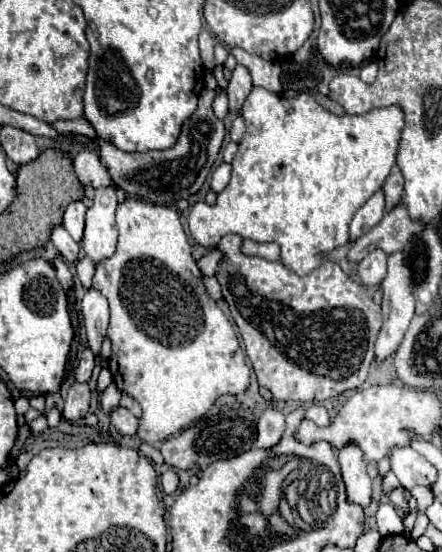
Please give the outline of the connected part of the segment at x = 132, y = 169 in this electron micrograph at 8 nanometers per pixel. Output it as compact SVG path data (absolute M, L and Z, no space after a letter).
M199 102L199 108L185 120L181 128L181 136L173 148L153 150L143 154L129 154L105 140L93 140L99 144L101 162L111 172L117 186L121 186L127 194L141 196L153 204L171 206L181 198L189 198L199 192L203 186L225 138L223 122L213 114L211 102Z

